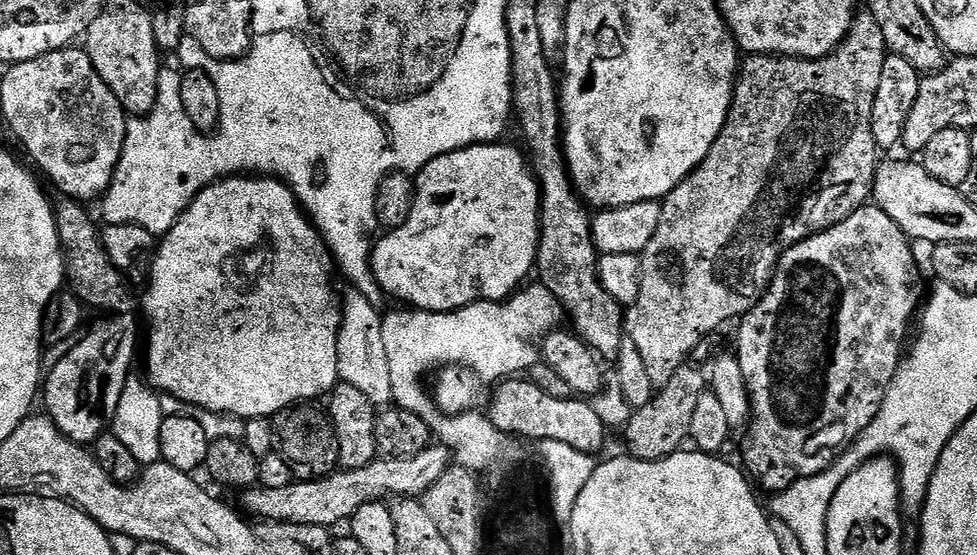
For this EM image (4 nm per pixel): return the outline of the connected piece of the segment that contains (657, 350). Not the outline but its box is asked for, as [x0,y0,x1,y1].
[624,10,889,390]

